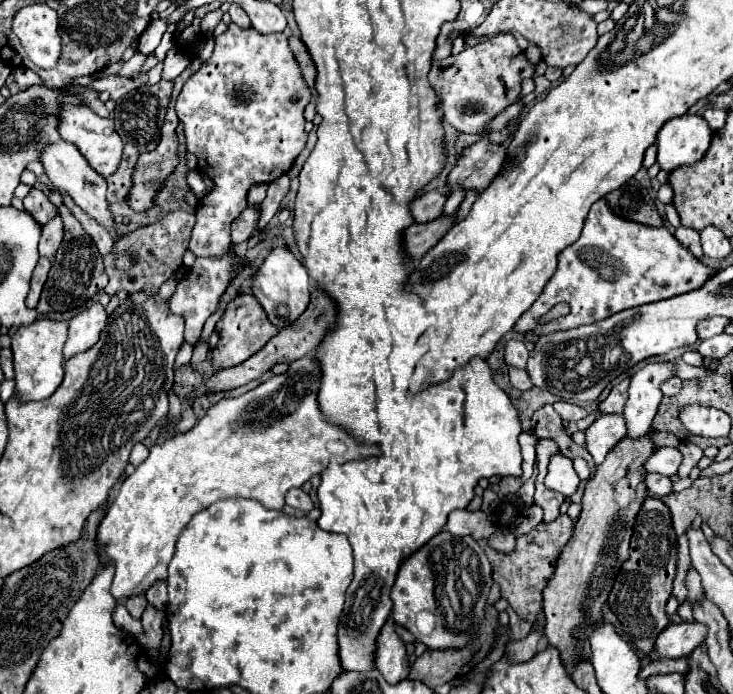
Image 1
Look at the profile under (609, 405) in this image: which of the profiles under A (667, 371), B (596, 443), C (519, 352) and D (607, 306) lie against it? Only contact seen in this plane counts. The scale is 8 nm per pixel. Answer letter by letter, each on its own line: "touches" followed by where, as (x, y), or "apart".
A: touches (627, 395)
B: touches (611, 412)
C: apart
D: apart

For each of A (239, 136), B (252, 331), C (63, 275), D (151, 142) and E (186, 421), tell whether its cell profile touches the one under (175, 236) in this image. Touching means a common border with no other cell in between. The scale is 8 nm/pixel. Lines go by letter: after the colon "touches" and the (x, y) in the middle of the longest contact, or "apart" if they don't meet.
A: touches (192, 229)
B: apart
C: touches (105, 271)
D: apart
E: apart

